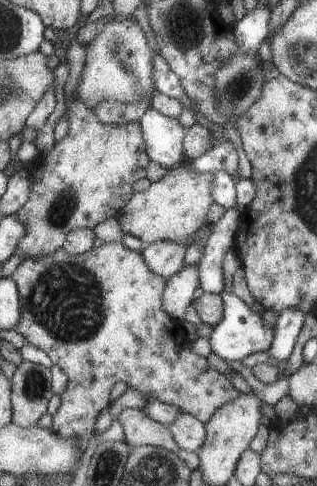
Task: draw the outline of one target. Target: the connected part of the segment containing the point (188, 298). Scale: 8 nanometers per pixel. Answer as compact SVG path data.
M198 264L183 266L177 274L167 279L167 287L162 295L164 310L173 318L184 319L185 309L192 305L193 293L199 285Z

